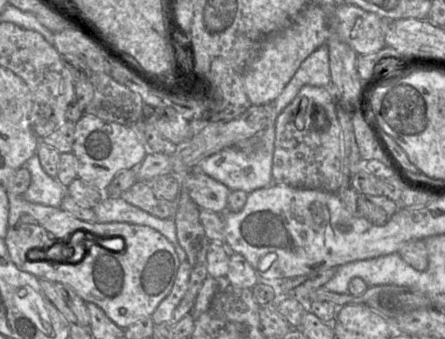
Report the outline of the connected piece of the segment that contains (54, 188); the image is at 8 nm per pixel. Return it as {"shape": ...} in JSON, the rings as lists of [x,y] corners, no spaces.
{"shape":[[[36,154],[24,166],[31,174],[31,183],[22,197],[31,203],[60,208],[66,195],[66,187],[44,171]]]}

